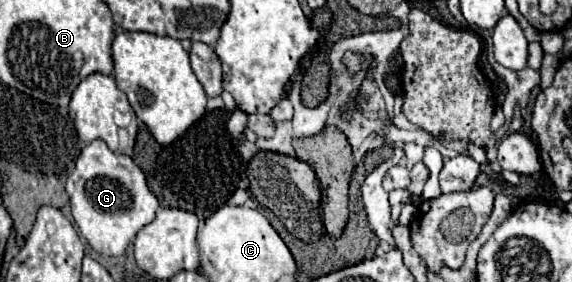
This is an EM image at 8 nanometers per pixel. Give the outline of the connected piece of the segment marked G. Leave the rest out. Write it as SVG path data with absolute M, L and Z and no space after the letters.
M93 140L81 150L75 170L67 178L71 214L91 248L103 256L121 256L135 234L155 218L157 198L147 188L145 174L127 154L115 154L103 140Z

